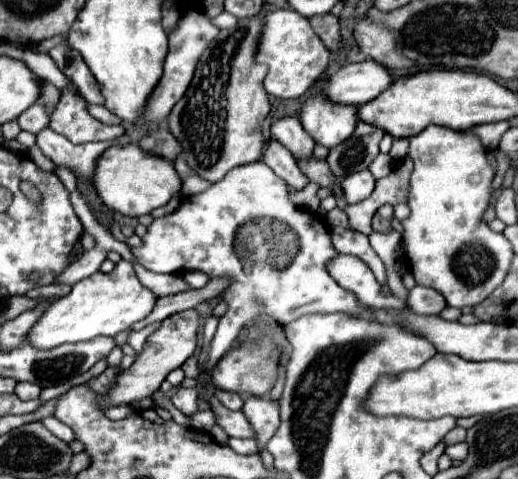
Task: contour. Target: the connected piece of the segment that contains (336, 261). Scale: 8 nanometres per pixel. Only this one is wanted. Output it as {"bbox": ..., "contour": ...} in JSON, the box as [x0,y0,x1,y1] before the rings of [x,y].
{"bbox":[326,254,408,310],"contour":[[[338,254],[330,262],[326,262],[328,274],[346,290],[354,292],[358,302],[368,310],[406,310],[408,302],[394,296],[384,294],[382,286],[376,282],[372,270],[358,258],[350,254]]]}

